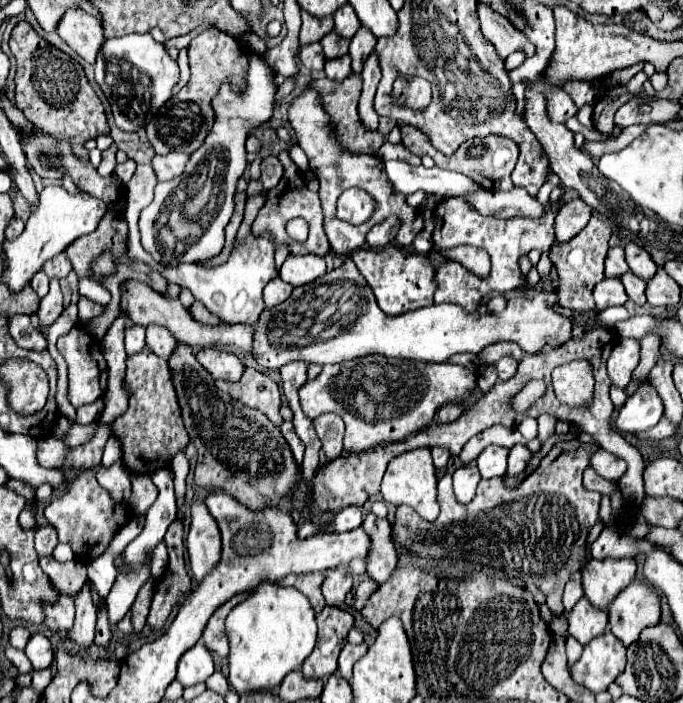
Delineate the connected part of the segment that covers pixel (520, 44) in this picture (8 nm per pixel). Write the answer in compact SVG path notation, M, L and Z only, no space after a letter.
M478 5L478 17L482 33L494 45L498 57L506 59L514 51L522 51L526 57L534 55L534 45L528 39L524 39L524 35L516 31L514 25L510 25L510 21L494 13L488 5Z

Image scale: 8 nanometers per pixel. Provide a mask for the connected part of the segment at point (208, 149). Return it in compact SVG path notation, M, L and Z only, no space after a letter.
M254 51L248 53L246 83L238 89L226 79L212 99L214 125L206 135L200 149L190 155L182 177L158 183L154 189L154 201L140 211L140 241L142 247L160 265L200 263L220 255L224 247L224 229L234 213L236 183L244 175L246 161L246 139L254 127L270 121L276 103L276 71L264 55Z

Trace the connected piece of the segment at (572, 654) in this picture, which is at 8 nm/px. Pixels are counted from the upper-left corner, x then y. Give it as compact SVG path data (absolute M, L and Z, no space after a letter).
M569 635L566 638L565 648L568 664L570 666L580 658L580 655L582 654L583 651L583 646L580 643L578 643L578 641L574 639L574 637Z

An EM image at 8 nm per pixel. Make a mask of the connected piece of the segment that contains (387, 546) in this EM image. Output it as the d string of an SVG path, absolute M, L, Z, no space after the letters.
M368 513L364 519L362 529L370 535L370 553L368 553L368 567L366 573L378 585L386 583L390 573L398 565L398 553L392 543L392 529L386 519L378 519L374 513Z

